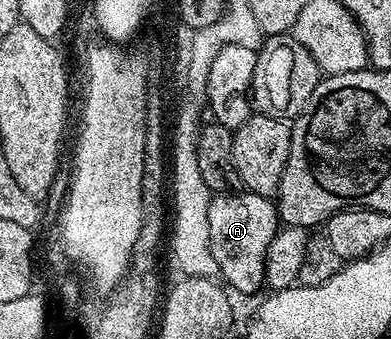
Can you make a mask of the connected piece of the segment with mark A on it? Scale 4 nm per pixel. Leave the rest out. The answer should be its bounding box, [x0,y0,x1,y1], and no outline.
[207,191,279,293]

